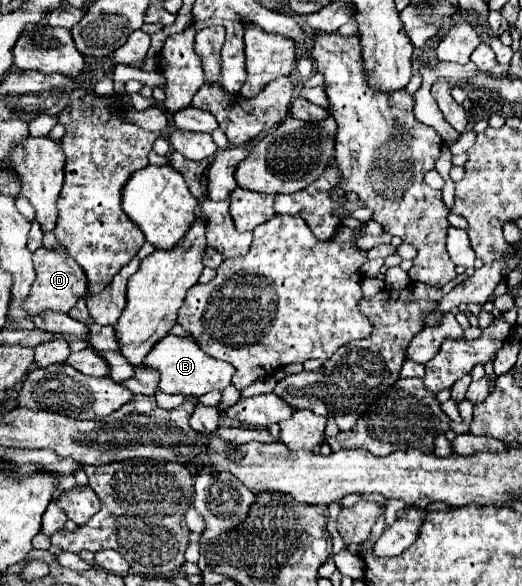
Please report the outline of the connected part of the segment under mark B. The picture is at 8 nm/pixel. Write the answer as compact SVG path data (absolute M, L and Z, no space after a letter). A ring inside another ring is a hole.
M173 334L165 336L163 340L159 340L153 346L153 350L143 360L143 366L153 368L161 374L161 382L159 382L161 392L165 392L165 394L185 394L185 396L203 396L211 390L223 390L225 386L231 384L231 376L235 374L231 364L207 356L191 336L179 338L179 336L173 336Z

